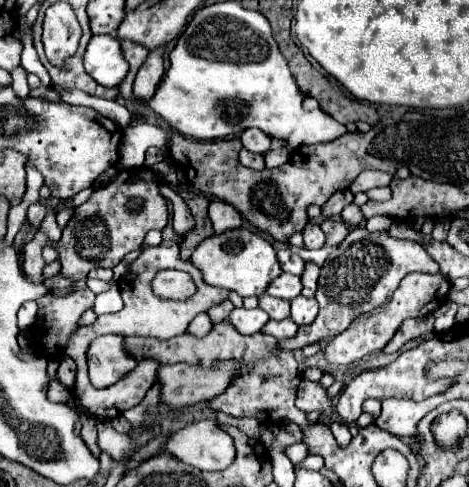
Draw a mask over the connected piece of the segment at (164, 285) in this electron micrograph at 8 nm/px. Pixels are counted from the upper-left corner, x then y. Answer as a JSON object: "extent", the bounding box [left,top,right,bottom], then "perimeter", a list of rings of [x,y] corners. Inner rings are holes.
{"extent":[152,270,196,300],"perimeter":[[[164,270],[154,276],[152,292],[156,292],[156,296],[168,298],[168,300],[186,300],[196,292],[196,288],[194,288],[192,278],[186,272]]]}

